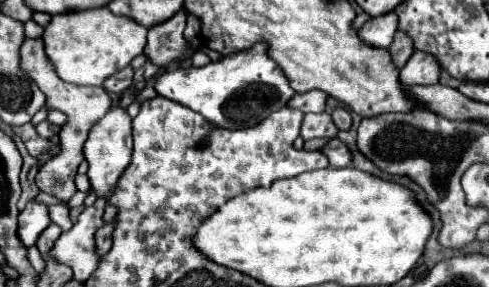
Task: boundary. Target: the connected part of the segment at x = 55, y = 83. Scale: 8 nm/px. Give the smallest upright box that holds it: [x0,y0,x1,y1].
[21,37,111,205]

